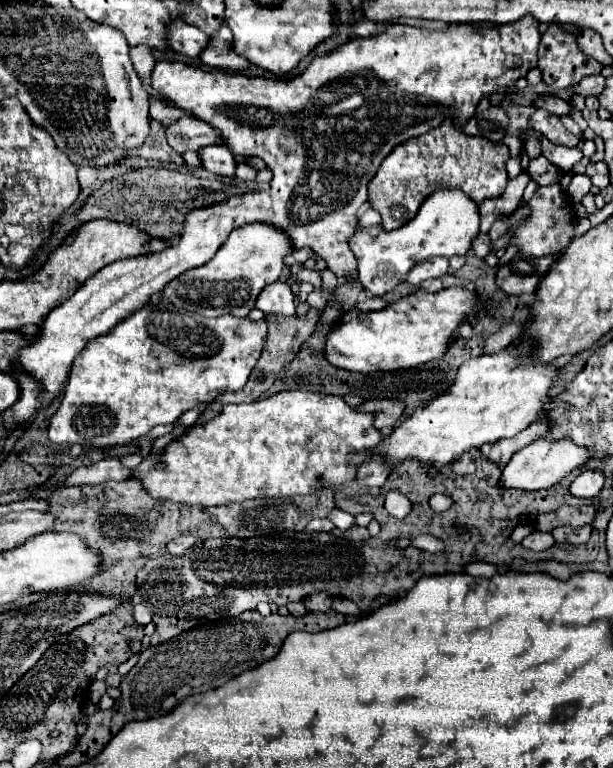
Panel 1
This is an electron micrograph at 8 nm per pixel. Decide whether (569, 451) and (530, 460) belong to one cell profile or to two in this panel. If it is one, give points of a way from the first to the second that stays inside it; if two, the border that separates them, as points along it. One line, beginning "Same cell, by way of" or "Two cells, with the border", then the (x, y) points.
Same cell, by way of (539, 464)

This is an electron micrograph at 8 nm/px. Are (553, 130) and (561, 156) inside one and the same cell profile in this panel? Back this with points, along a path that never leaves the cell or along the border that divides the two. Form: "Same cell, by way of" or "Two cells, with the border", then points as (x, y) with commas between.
Two cells, with the border (541, 137), (546, 137), (547, 141), (553, 142), (557, 145), (567, 146), (570, 148), (577, 147)

